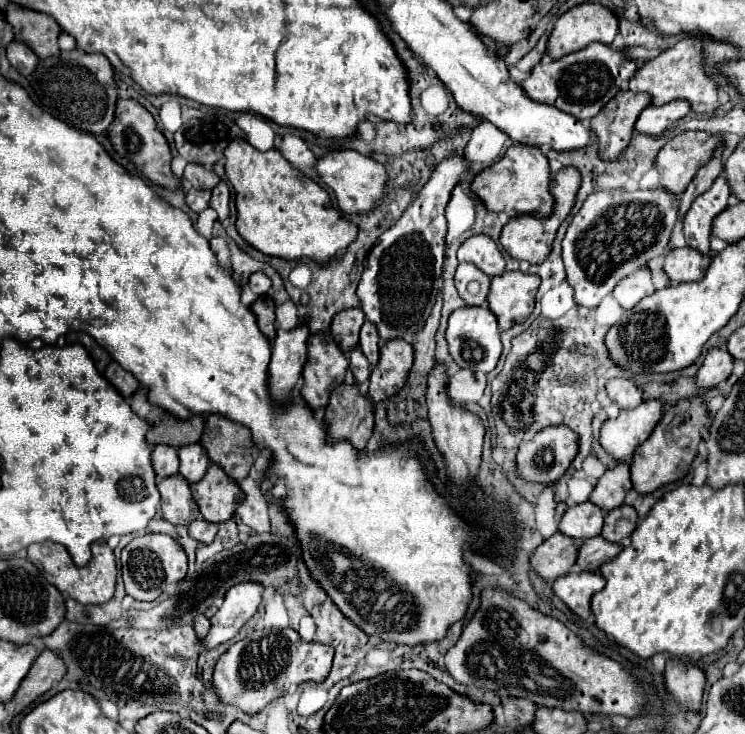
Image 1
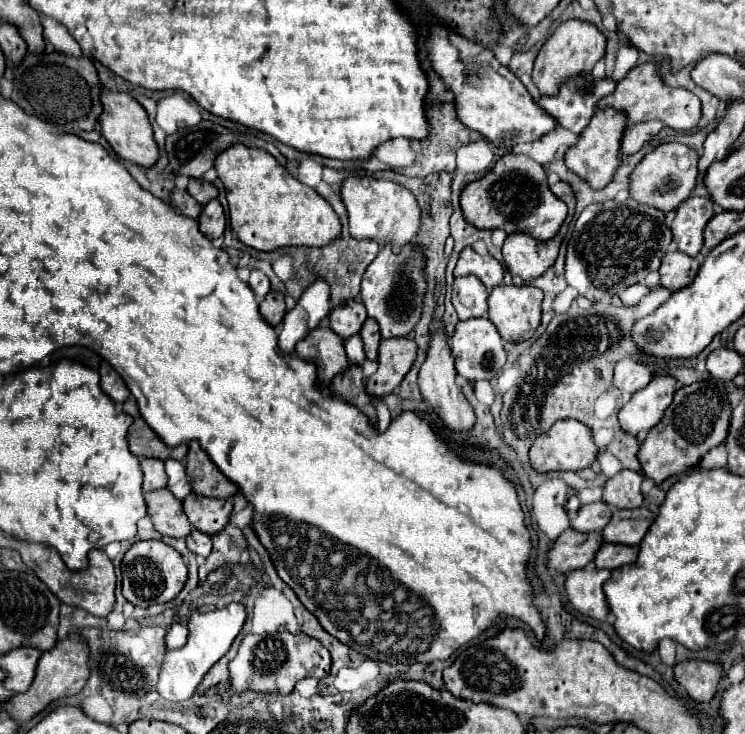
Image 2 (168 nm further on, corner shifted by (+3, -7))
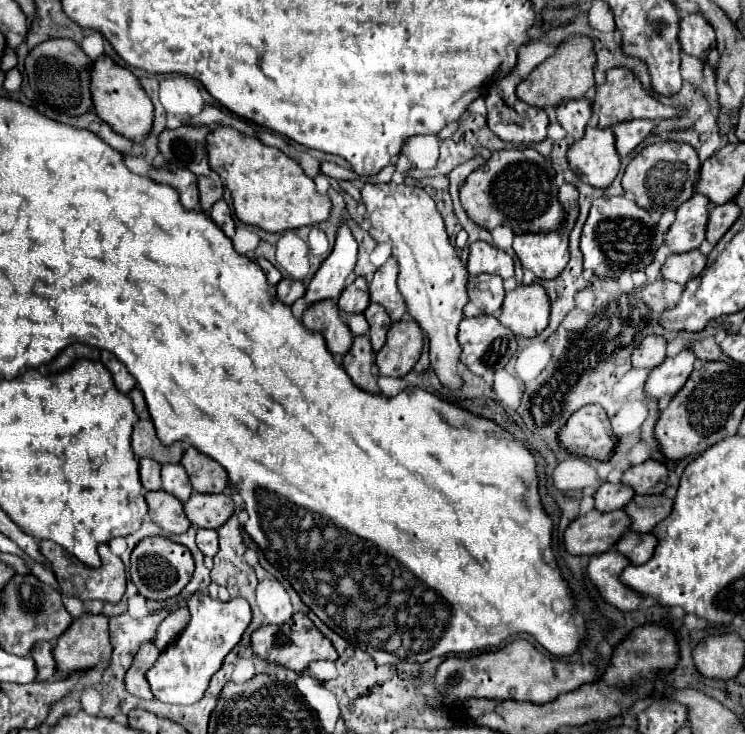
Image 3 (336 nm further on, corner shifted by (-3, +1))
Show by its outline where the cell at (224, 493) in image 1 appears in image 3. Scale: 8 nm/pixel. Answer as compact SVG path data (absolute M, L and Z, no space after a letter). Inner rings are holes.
M193 492L191 498L185 502L185 514L191 524L199 528L213 528L217 530L225 524L233 514L233 500L227 494L199 494Z

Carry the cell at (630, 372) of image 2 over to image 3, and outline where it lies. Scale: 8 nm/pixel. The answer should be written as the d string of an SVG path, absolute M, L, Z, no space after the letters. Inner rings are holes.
M647 336L633 352L633 366L653 370L665 360L665 352L667 352L667 340L663 336Z

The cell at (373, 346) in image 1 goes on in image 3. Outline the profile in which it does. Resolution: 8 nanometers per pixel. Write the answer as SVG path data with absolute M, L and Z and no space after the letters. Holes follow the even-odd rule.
M369 304L365 318L369 322L369 340L373 344L373 350L379 352L381 346L385 344L389 328L391 328L391 318L387 316L385 308L379 304Z

